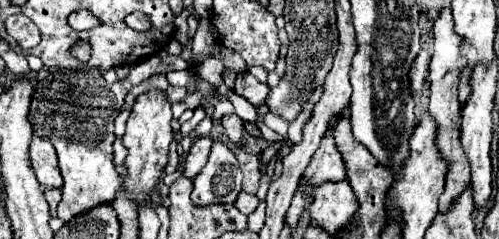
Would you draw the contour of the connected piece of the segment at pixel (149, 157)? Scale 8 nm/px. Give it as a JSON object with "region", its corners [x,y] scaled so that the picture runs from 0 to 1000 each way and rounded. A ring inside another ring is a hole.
{"region":[[[307,372],[295,389],[283,389],[271,414],[263,490],[255,498],[255,548],[246,565],[246,607],[255,615],[255,665],[251,690],[259,707],[259,741],[251,749],[251,774],[259,774],[259,824],[275,841],[283,866],[295,833],[303,833],[303,808],[311,799],[315,766],[327,741],[327,707],[335,690],[339,607],[347,590],[343,548],[343,431],[335,423],[331,381]]]}

